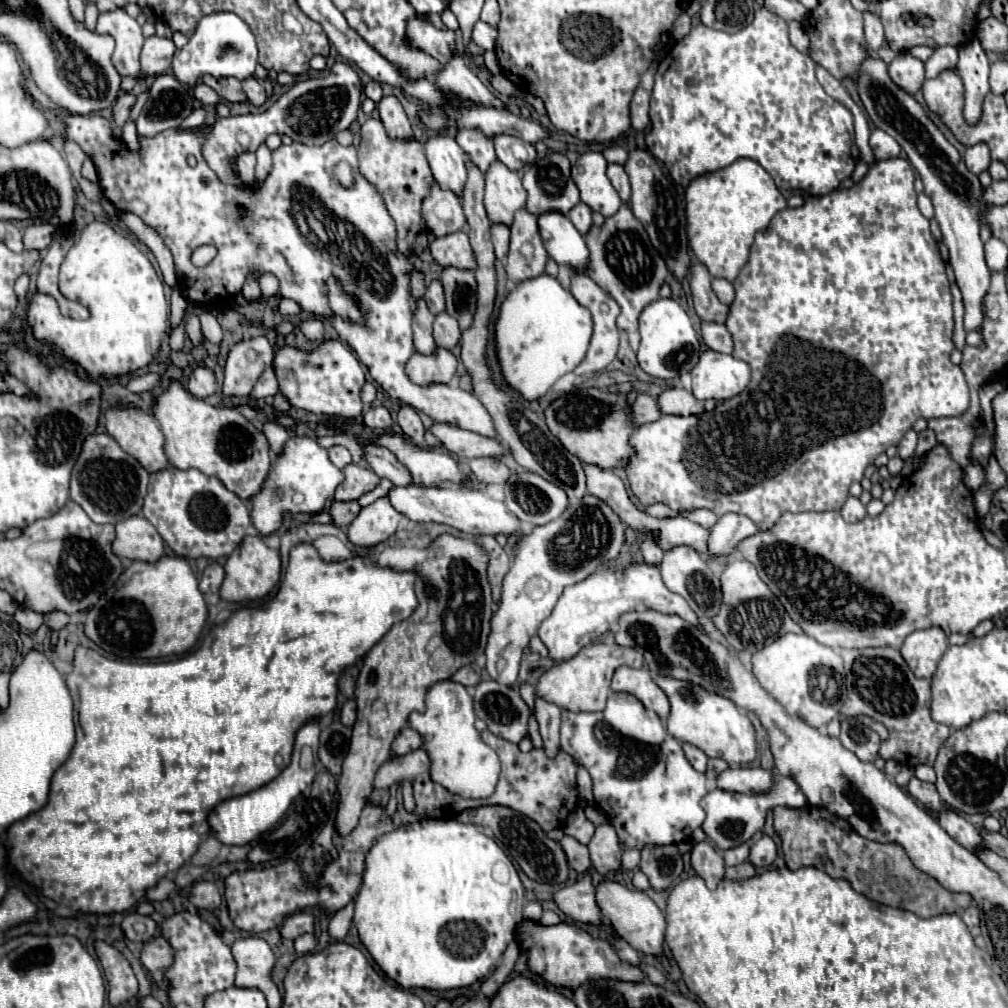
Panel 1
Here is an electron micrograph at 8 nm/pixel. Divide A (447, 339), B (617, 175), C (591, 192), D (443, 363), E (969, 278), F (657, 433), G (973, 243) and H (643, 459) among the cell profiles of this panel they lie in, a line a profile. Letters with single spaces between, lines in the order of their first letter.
A
B
C
D
E G
F H

